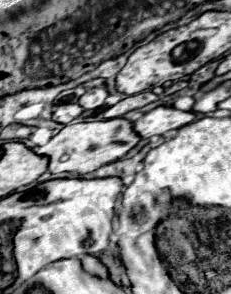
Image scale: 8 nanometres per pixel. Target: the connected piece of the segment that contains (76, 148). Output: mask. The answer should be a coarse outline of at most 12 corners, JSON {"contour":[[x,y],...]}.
{"contour":[[125,118],[67,124],[33,152],[87,174],[141,138]]}

